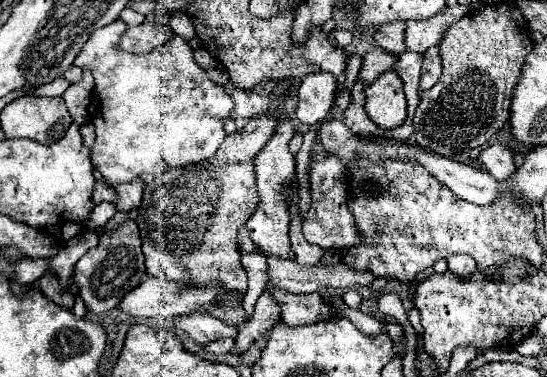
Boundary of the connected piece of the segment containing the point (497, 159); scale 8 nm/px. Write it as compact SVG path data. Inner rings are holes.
M496 141L496 143L492 143L490 147L486 147L482 153L480 153L480 157L478 157L478 163L480 163L480 167L482 169L486 169L494 179L508 179L512 173L514 173L514 169L516 169L516 165L514 165L514 153L512 153L512 149L506 145L506 143L502 143L502 141Z

